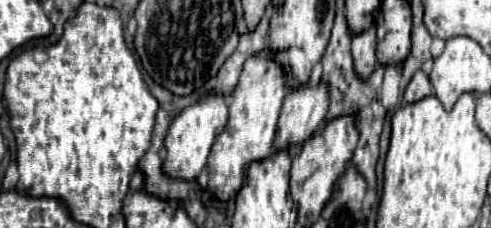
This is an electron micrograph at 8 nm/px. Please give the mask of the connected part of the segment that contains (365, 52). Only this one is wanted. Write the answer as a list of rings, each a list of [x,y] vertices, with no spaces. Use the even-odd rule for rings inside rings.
[[[376,27],[352,37],[352,59],[360,77],[368,77],[376,69]]]

